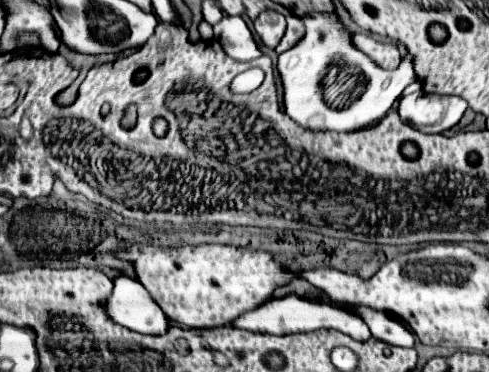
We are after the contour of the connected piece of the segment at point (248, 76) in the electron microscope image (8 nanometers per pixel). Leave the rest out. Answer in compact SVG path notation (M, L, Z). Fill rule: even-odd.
M252 68L242 74L237 75L230 84L232 92L246 94L257 89L263 81L261 69Z

